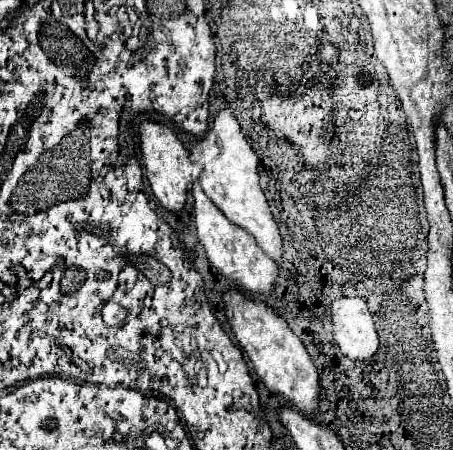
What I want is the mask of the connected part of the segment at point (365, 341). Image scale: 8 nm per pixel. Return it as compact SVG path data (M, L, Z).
M339 298L333 302L333 330L341 352L351 360L371 358L379 348L375 322L363 298Z

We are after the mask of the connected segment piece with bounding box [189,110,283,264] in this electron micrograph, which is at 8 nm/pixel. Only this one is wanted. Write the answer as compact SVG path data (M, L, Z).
M221 110L221 112L215 116L215 122L213 122L211 128L207 130L205 138L199 140L199 142L195 142L189 152L191 152L191 160L197 162L197 164L203 168L199 182L201 182L203 192L211 198L211 202L213 202L233 224L237 224L237 226L241 226L243 230L247 230L249 234L253 234L253 238L257 240L259 248L261 248L273 262L281 264L281 258L283 258L283 236L281 236L281 232L279 232L279 224L275 222L275 218L273 218L273 214L271 214L271 210L269 210L267 196L265 196L265 192L263 192L261 186L259 186L259 174L257 174L259 158L257 158L257 154L253 152L253 148L247 144L247 140L245 140L245 136L243 136L243 132L241 132L241 128L239 128L235 116L233 116L229 110Z

